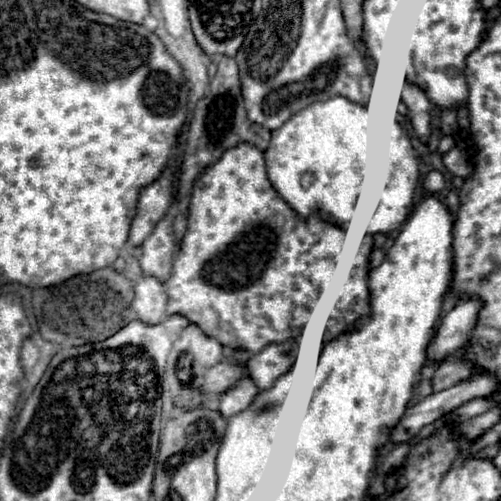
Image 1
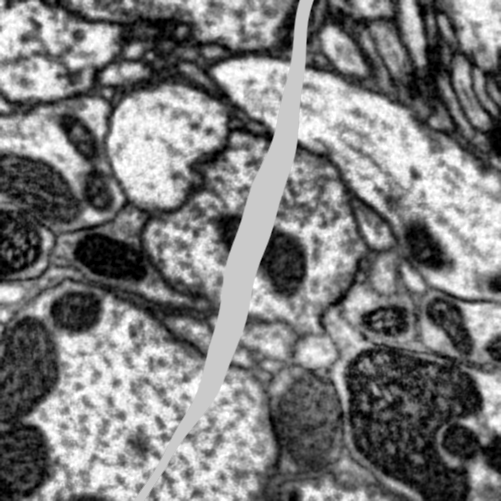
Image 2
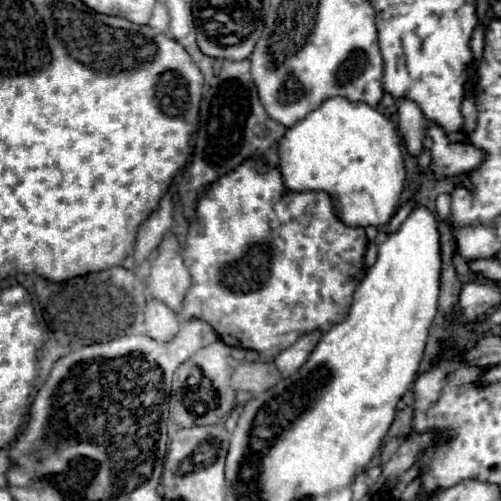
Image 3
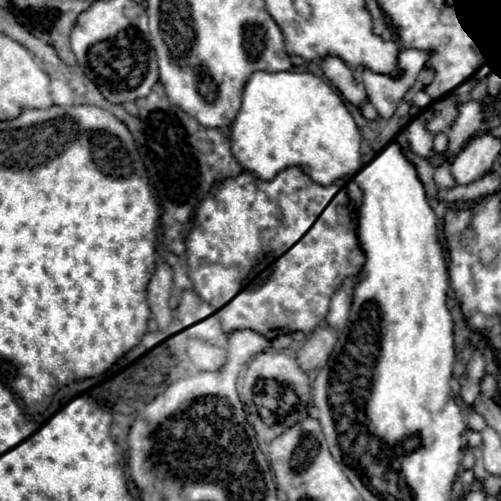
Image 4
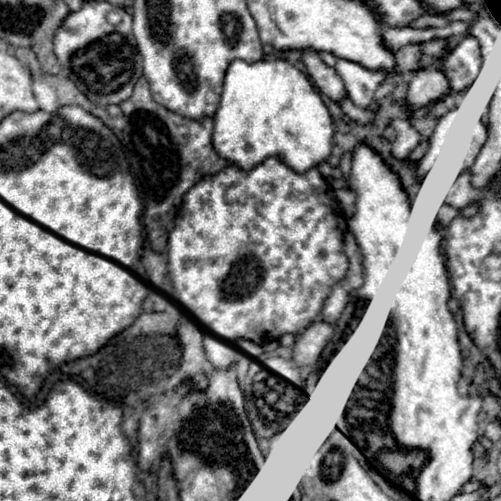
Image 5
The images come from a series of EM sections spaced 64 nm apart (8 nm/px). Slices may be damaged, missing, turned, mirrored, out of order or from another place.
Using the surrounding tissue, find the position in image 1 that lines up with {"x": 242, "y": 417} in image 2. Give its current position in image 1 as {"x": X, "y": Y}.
{"x": 79, "y": 246}

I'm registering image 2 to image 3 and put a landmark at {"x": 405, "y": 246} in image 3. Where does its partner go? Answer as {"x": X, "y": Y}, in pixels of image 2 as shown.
{"x": 253, "y": 93}

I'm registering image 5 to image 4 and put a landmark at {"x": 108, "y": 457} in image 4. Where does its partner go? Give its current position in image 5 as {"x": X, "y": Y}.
{"x": 116, "y": 456}

